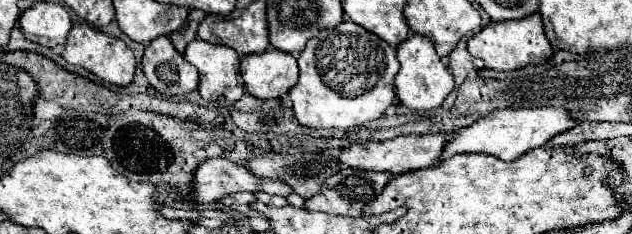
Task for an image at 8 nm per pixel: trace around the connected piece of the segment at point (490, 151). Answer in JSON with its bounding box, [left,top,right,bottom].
[439,107,577,161]

